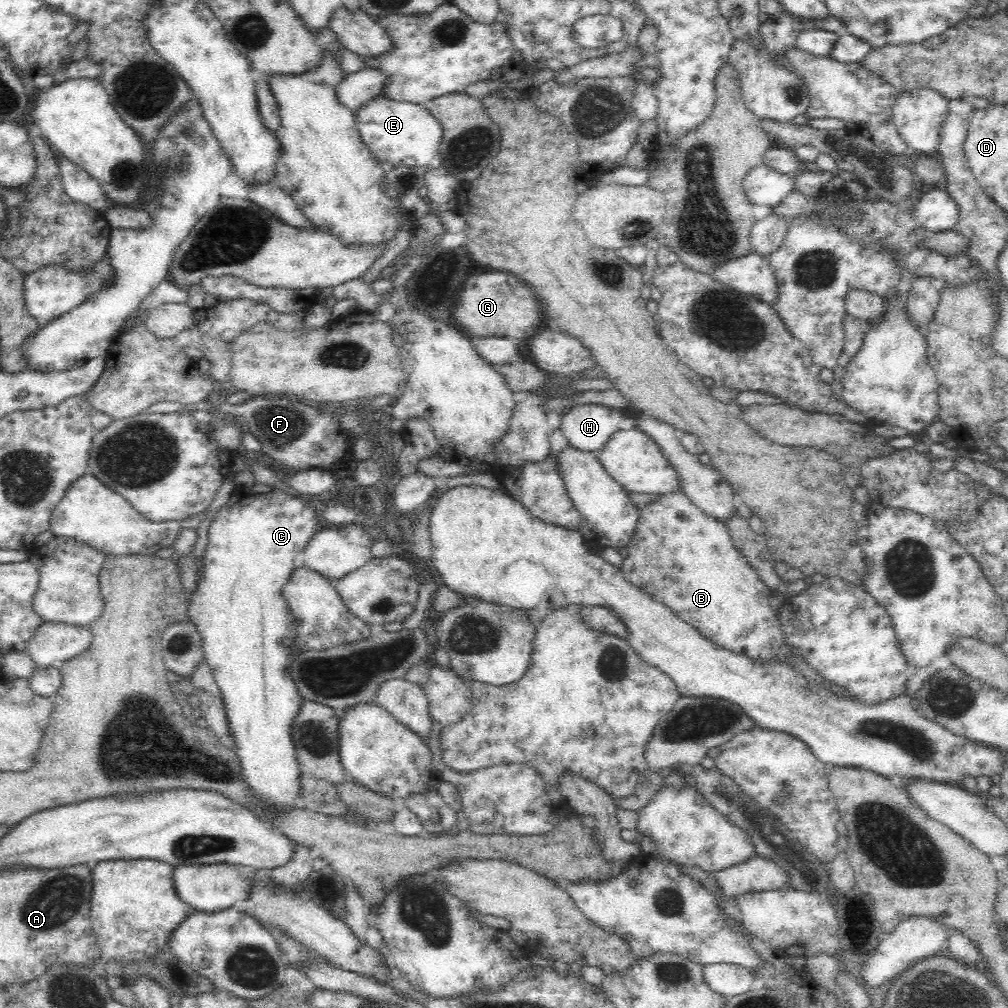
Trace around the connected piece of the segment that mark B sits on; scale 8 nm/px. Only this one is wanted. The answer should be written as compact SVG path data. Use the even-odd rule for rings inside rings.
M681 490L658 495L654 502L642 506L638 511L640 511L640 518L638 518L634 536L630 538L630 542L626 546L628 547L628 556L624 558L622 566L619 568L622 571L622 577L628 582L634 583L634 586L641 587L654 601L667 606L674 614L678 615L678 618L690 623L704 638L715 643L716 646L759 662L767 662L780 654L778 650L782 648L782 644L784 643L783 630L777 619L777 615L775 615L776 610L768 603L768 596L772 592L759 576L758 570L750 566L745 556L734 546L726 523L720 522L718 519L706 514L703 510L700 510Z

